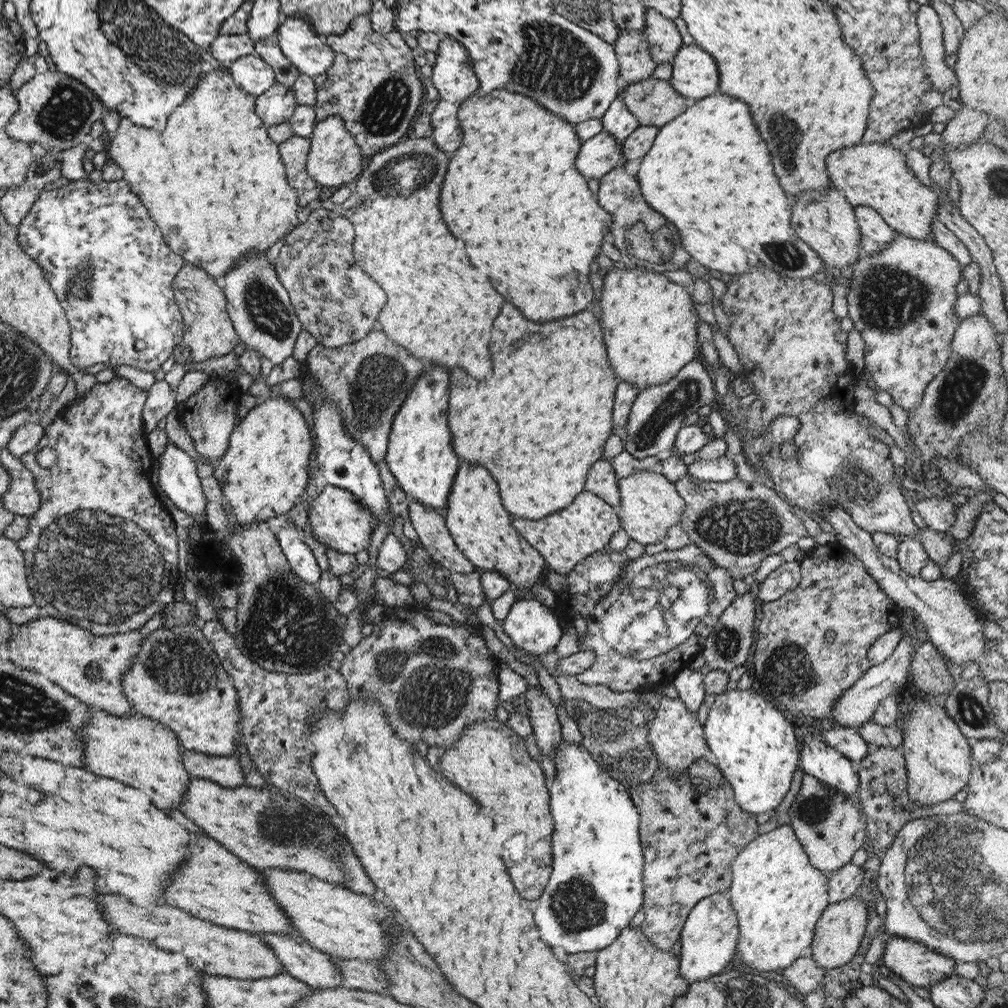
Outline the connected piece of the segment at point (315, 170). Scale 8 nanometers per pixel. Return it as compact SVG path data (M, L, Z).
M329 116L315 122L309 138L309 150L305 159L307 174L321 186L339 186L350 184L361 174L367 158L359 153L352 137L346 132L343 120L339 116Z

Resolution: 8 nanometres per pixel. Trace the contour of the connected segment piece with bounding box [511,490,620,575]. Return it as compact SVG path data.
M584 490L575 496L566 508L545 516L543 520L523 520L513 517L511 525L544 559L548 570L565 575L592 553L601 552L611 535L620 530L620 521L615 509L595 494Z

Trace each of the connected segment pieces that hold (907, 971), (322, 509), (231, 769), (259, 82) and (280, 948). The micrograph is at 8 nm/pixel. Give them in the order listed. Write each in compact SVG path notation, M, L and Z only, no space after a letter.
M885 936L884 941L883 966L909 985L930 987L953 974L955 961L913 939Z
M332 485L323 486L323 490L319 492L317 497L314 497L309 502L309 508L306 510L307 523L311 527L311 534L315 536L314 540L321 544L324 548L339 552L340 554L355 555L363 549L369 549L370 538L375 526L371 516L354 500L349 492L343 491L341 488L336 488Z
M181 749L180 760L191 777L209 780L225 788L243 785L243 770L233 755L210 756Z
M254 52L237 58L227 68L235 86L251 96L263 94L276 82L273 70Z
M261 933L271 952L277 956L278 964L288 976L303 982L313 989L337 988L342 986L340 975L325 952L314 949L297 933Z

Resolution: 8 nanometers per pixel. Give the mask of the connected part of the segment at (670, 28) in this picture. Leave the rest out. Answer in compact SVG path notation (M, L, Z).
M645 9L644 28L647 52L655 65L668 64L682 46L676 25L652 9Z

